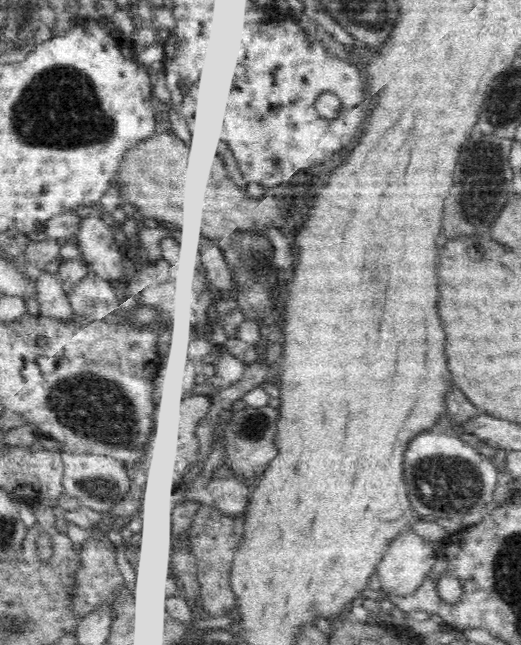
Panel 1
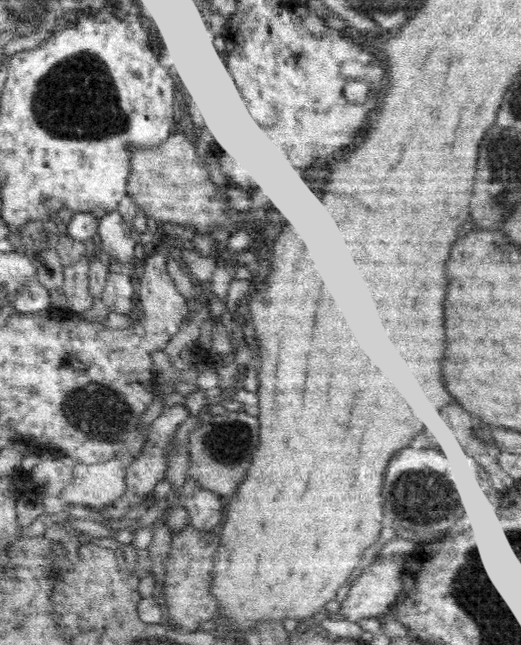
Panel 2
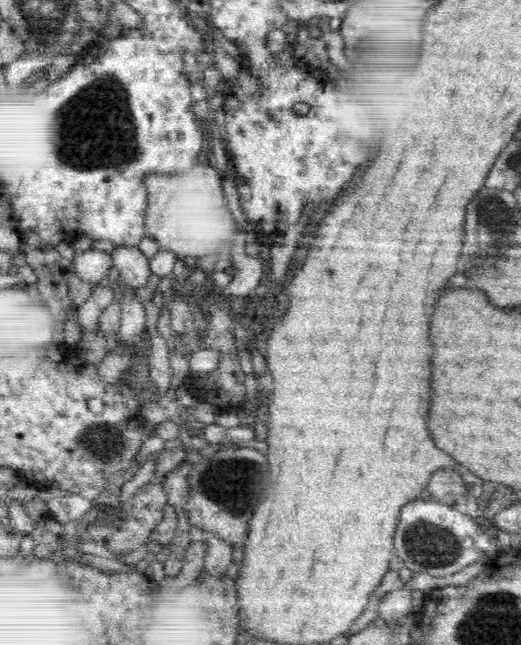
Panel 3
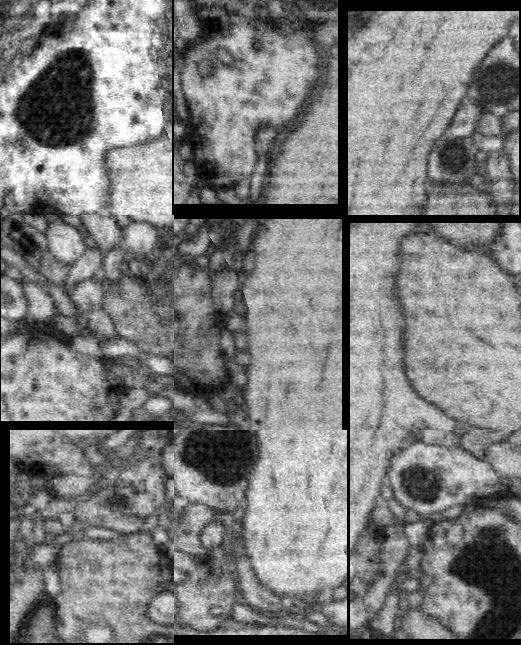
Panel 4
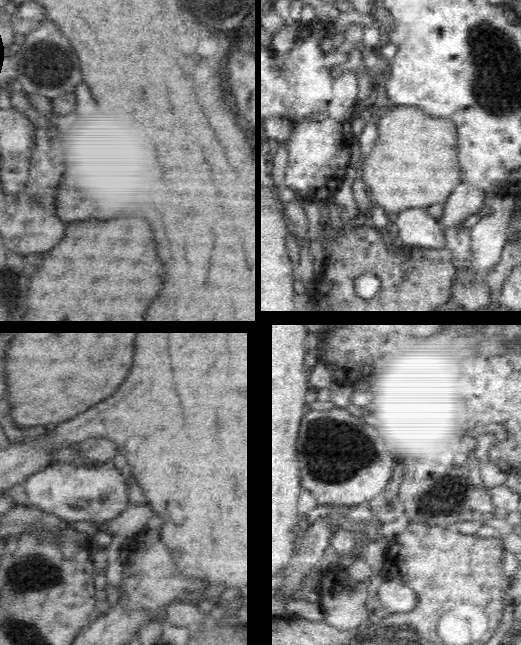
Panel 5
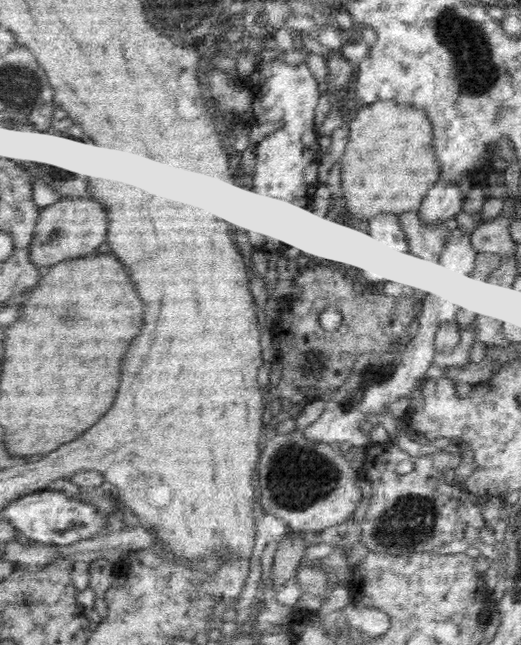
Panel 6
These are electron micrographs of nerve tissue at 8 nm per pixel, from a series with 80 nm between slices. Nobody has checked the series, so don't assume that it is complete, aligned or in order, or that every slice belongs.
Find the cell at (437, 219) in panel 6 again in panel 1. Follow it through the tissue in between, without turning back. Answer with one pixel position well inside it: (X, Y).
(95, 237)

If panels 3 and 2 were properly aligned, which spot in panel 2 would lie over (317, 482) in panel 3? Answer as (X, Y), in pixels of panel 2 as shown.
(304, 444)

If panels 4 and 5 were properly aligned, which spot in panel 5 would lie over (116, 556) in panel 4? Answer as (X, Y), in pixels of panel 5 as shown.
(444, 547)

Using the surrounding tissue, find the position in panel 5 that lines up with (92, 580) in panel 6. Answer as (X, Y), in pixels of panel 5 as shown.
(101, 558)

